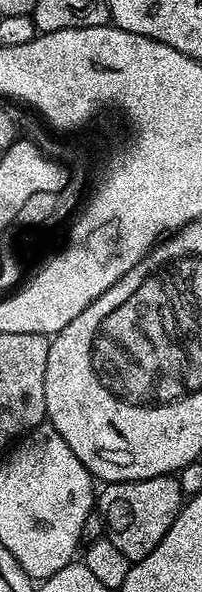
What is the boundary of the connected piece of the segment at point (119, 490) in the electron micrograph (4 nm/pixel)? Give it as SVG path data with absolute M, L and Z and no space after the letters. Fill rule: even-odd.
M177 476L149 477L139 481L116 481L97 494L96 513L102 516L104 535L133 563L144 559L168 535L168 527L177 519L184 494Z

